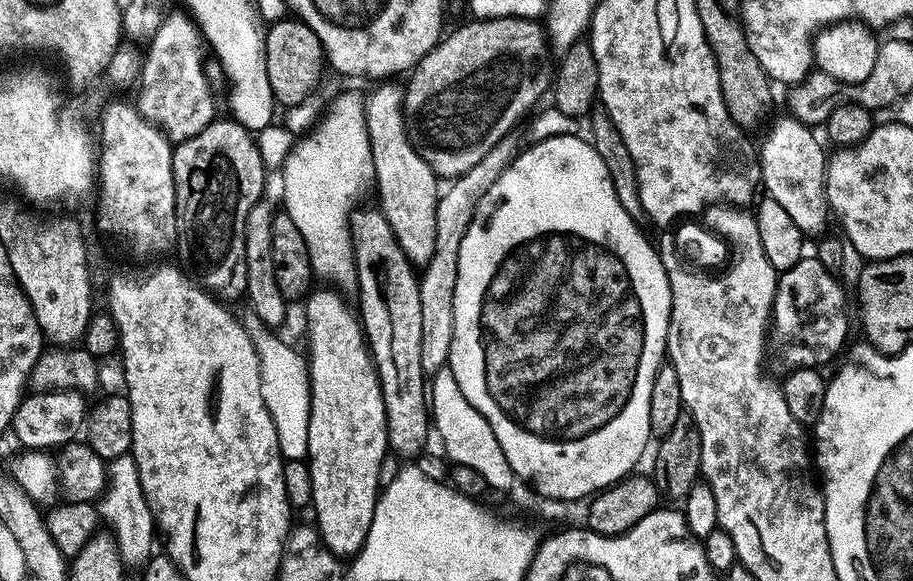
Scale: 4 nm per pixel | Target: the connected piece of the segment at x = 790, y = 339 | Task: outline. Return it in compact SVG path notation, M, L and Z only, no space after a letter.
M812 254L779 273L770 321L770 360L778 367L819 369L839 354L848 336L848 312L844 309L844 288L836 280Z

